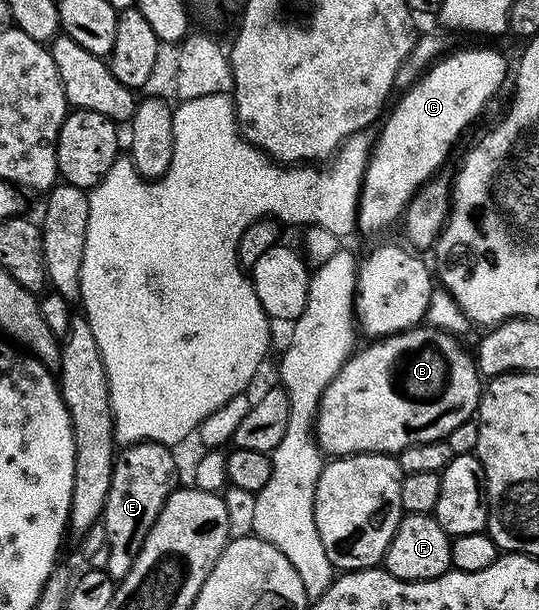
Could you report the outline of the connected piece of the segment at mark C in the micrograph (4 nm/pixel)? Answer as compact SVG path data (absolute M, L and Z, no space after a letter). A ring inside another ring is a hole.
M458 49L438 58L417 82L405 90L394 110L381 122L382 134L376 137L370 150L370 162L364 175L362 194L358 196L358 229L366 233L382 233L389 225L397 226L406 211L406 204L415 193L439 172L446 156L454 149L458 136L477 119L482 108L494 97L494 92L508 81L506 61L494 49Z

